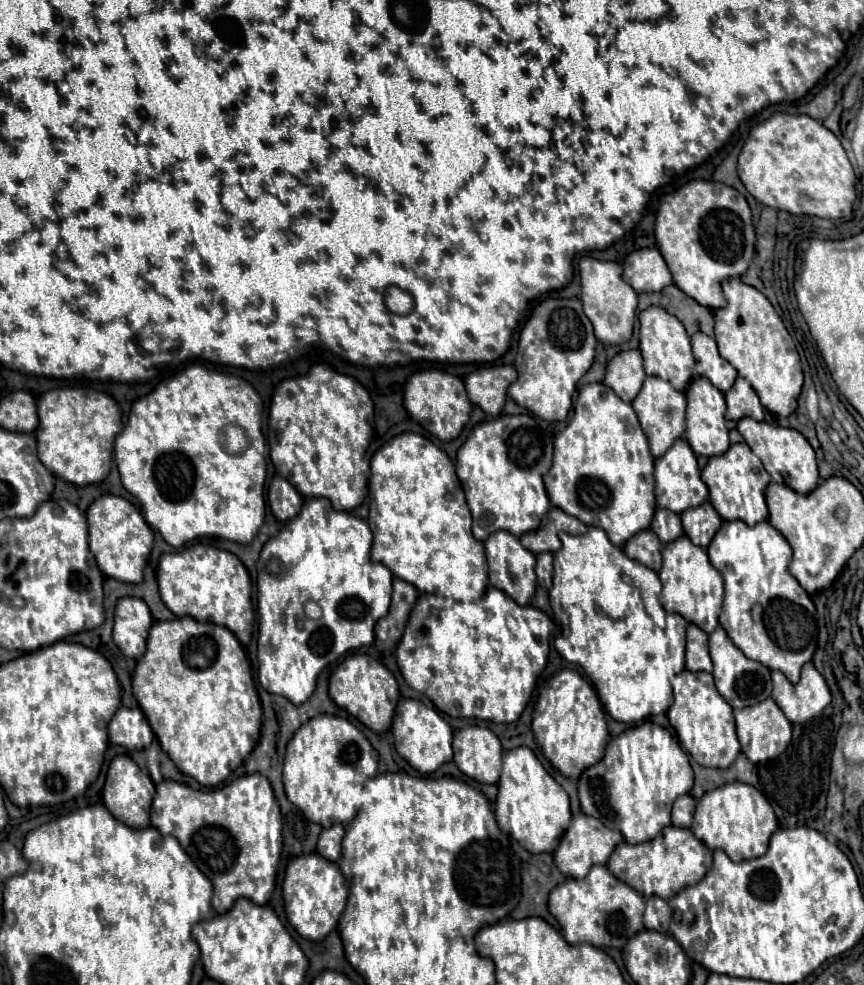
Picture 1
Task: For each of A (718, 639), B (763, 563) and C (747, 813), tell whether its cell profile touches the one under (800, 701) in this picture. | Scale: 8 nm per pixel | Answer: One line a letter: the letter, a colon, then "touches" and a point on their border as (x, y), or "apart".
A: touches (771, 683)
B: touches (787, 676)
C: apart

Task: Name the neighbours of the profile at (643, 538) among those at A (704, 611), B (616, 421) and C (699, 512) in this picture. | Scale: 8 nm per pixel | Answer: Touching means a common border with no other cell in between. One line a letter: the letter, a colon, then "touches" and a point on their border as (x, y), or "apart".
A: touches (661, 558)
B: touches (636, 533)
C: apart

